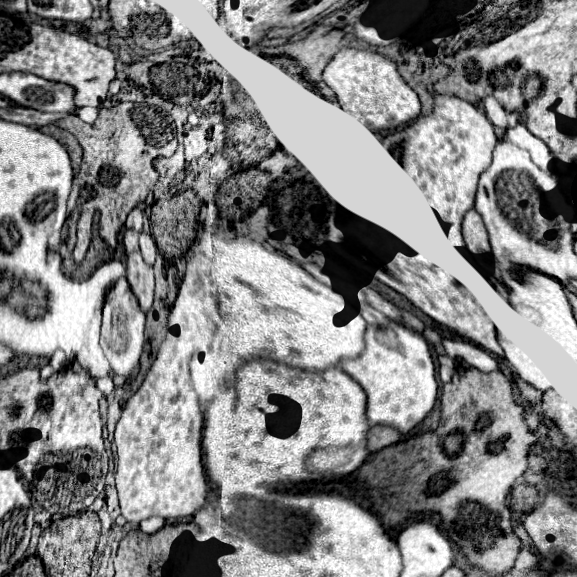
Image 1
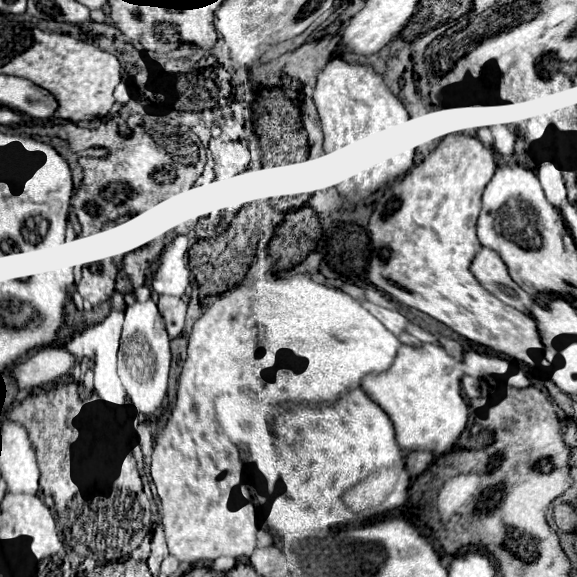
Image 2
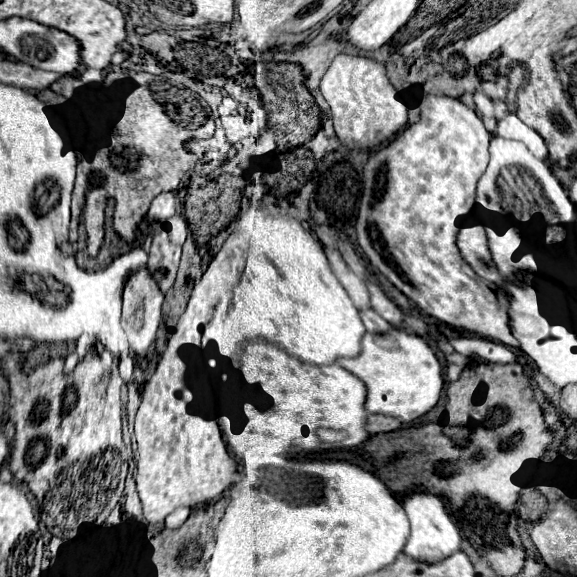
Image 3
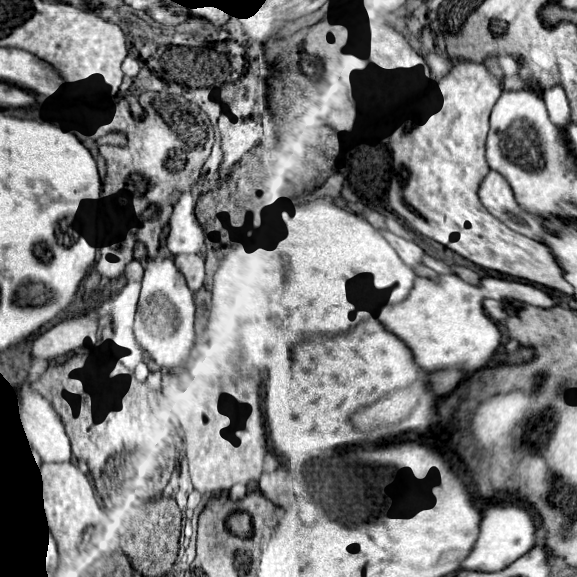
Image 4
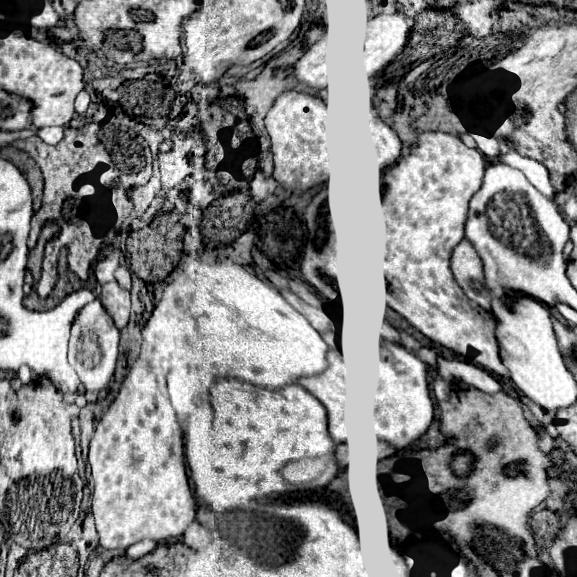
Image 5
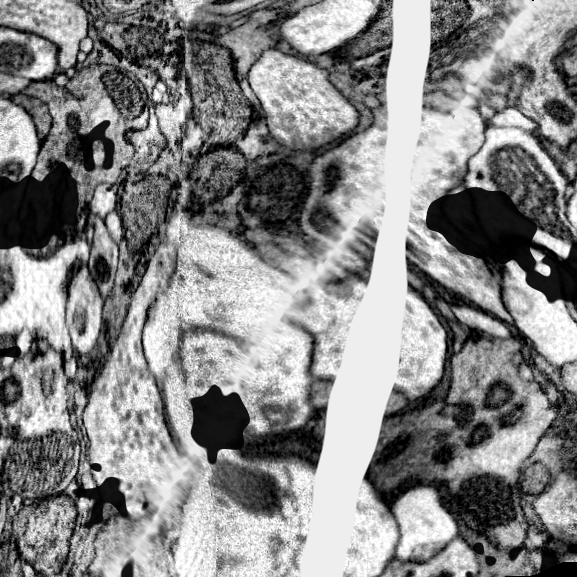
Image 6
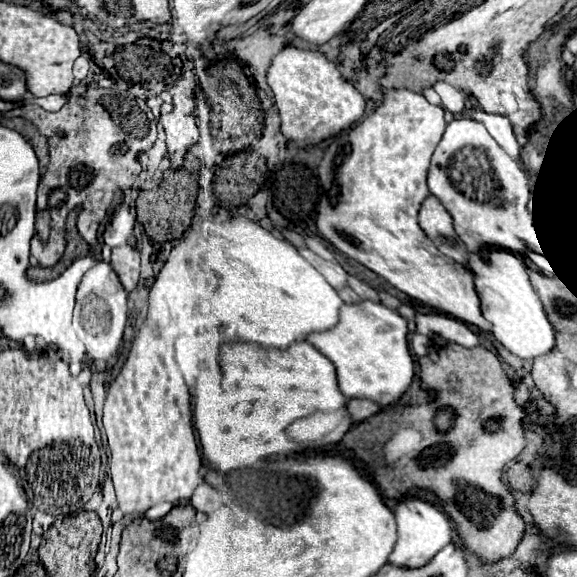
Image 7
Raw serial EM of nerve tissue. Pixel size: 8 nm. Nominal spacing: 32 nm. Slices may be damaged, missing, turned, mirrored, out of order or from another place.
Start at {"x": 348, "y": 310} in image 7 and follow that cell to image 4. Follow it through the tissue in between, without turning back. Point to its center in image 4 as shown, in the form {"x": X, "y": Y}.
{"x": 443, "y": 317}

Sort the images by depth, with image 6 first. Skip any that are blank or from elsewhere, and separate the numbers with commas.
6, 3, 1, 5, 7, 2, 4

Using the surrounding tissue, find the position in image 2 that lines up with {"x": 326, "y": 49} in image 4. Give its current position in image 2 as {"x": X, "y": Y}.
{"x": 306, "y": 72}

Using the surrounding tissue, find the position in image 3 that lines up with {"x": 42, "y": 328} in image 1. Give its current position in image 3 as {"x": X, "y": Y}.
{"x": 64, "y": 316}

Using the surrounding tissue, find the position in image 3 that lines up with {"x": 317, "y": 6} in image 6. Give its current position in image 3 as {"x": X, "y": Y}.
{"x": 377, "y": 0}

